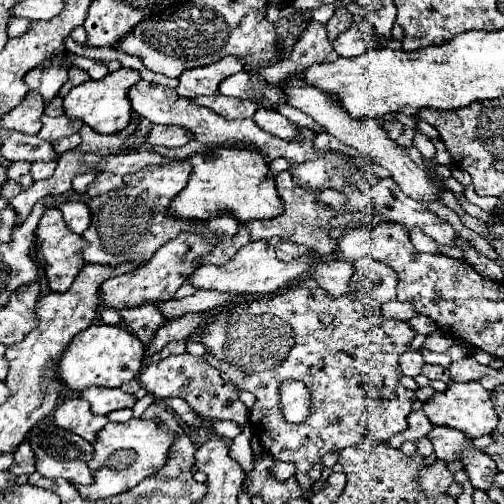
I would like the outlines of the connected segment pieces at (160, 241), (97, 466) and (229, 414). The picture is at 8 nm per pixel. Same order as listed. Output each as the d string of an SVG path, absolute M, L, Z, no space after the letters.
M185 160L171 162L165 166L147 166L139 170L137 174L125 176L125 184L109 194L95 196L87 202L91 210L91 226L85 230L83 238L87 246L83 248L85 262L91 264L105 264L105 266L119 266L121 262L137 262L145 264L155 254L157 248L161 248L165 242L177 238L185 230L193 230L201 238L217 238L213 244L213 250L199 260L199 264L221 264L233 258L233 254L251 242L249 228L245 224L239 226L237 234L213 234L207 226L203 226L197 220L181 220L169 214L171 200L187 186L191 164Z
M131 418L129 422L123 422L123 424L107 422L105 428L99 432L97 442L93 444L95 456L89 462L95 482L91 486L77 486L81 496L99 500L99 498L121 494L137 486L141 480L157 474L157 470L165 466L165 462L169 460L169 450L175 440L177 440L177 434L169 432L169 428L165 426L159 426L157 420Z
M185 352L181 356L169 356L161 362L151 362L141 370L139 382L149 394L153 394L157 398L177 396L177 398L187 400L189 406L203 416L213 416L213 418L219 418L219 420L233 420L239 426L249 424L249 410L239 400L239 388L233 386L231 382L225 382L219 376L217 368L213 368L201 356L191 356L191 354Z

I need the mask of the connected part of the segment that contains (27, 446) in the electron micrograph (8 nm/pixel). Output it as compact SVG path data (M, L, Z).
M21 442L21 446L17 448L15 452L15 464L9 468L15 476L21 476L21 474L31 474L35 472L35 452L31 448L31 442Z

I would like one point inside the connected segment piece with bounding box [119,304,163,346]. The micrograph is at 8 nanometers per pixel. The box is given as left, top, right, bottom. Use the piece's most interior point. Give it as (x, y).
(144, 321)

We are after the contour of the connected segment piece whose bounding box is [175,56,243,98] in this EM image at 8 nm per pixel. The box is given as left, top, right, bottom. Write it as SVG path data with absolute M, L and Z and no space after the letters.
M225 56L219 62L213 62L209 66L185 70L179 78L179 86L175 92L183 98L197 98L201 94L217 94L219 82L225 80L227 76L241 72L243 64L235 56Z

